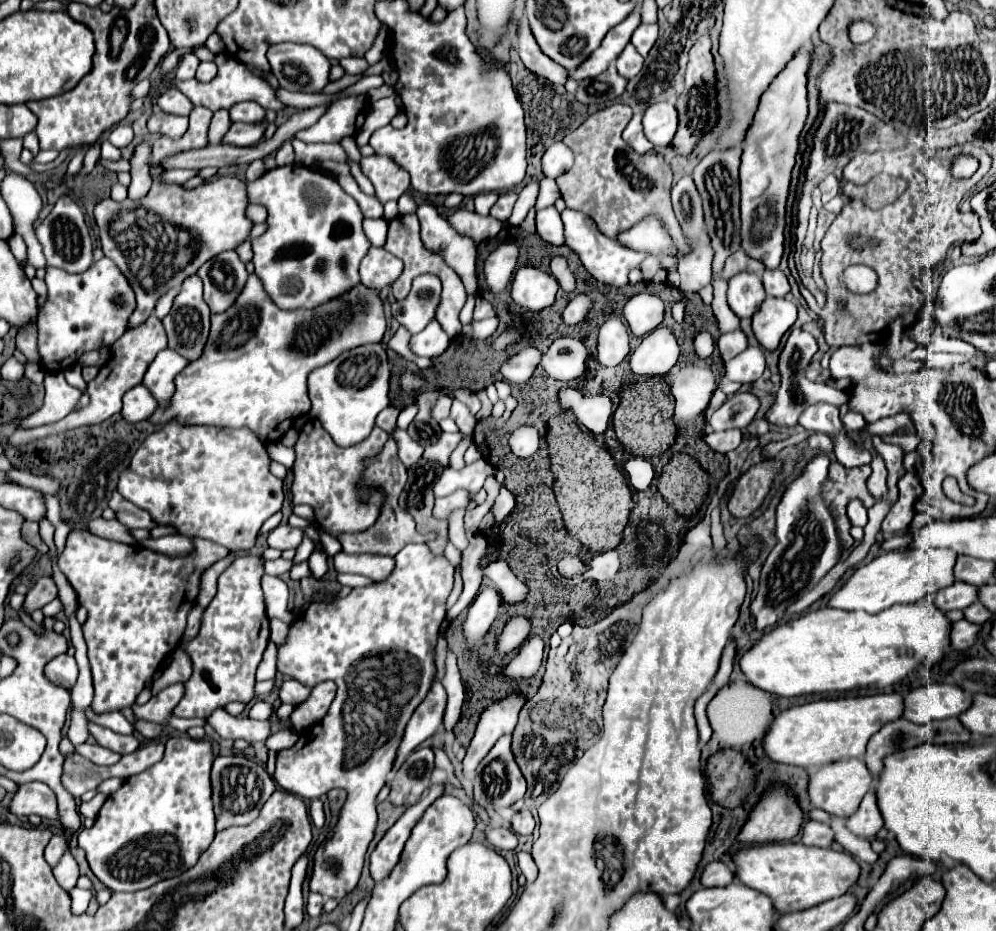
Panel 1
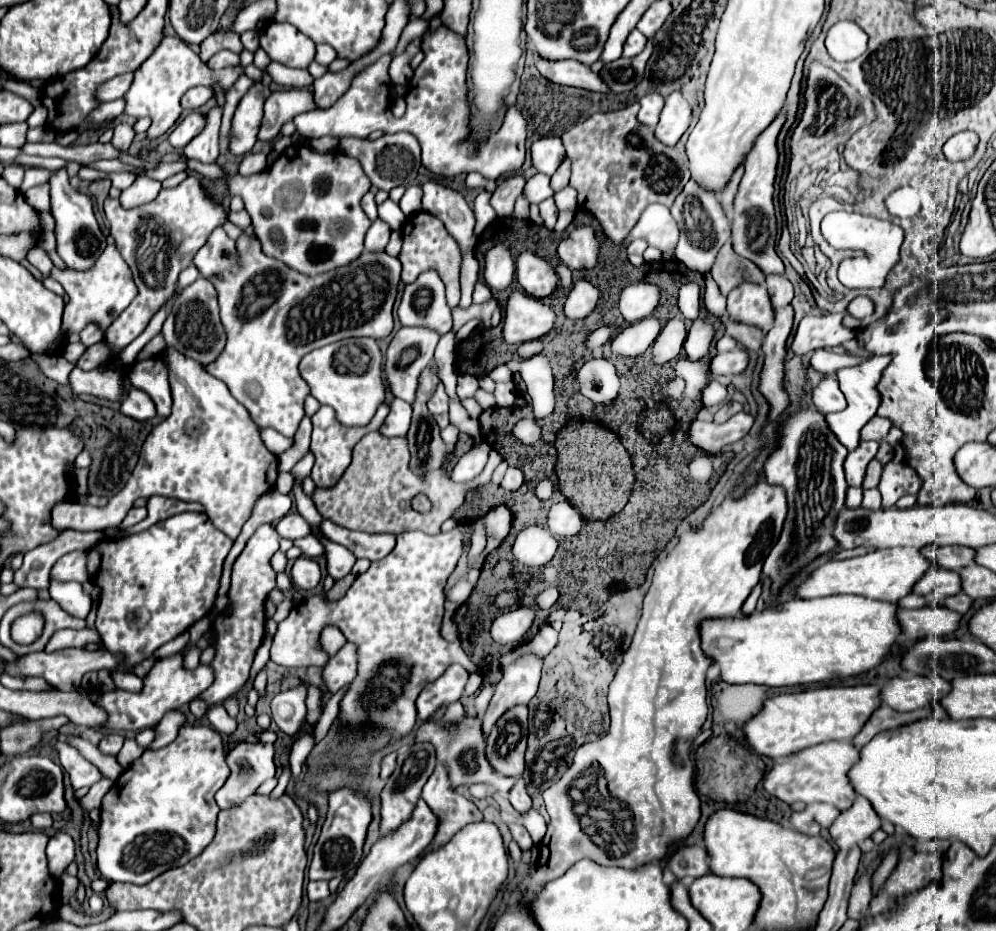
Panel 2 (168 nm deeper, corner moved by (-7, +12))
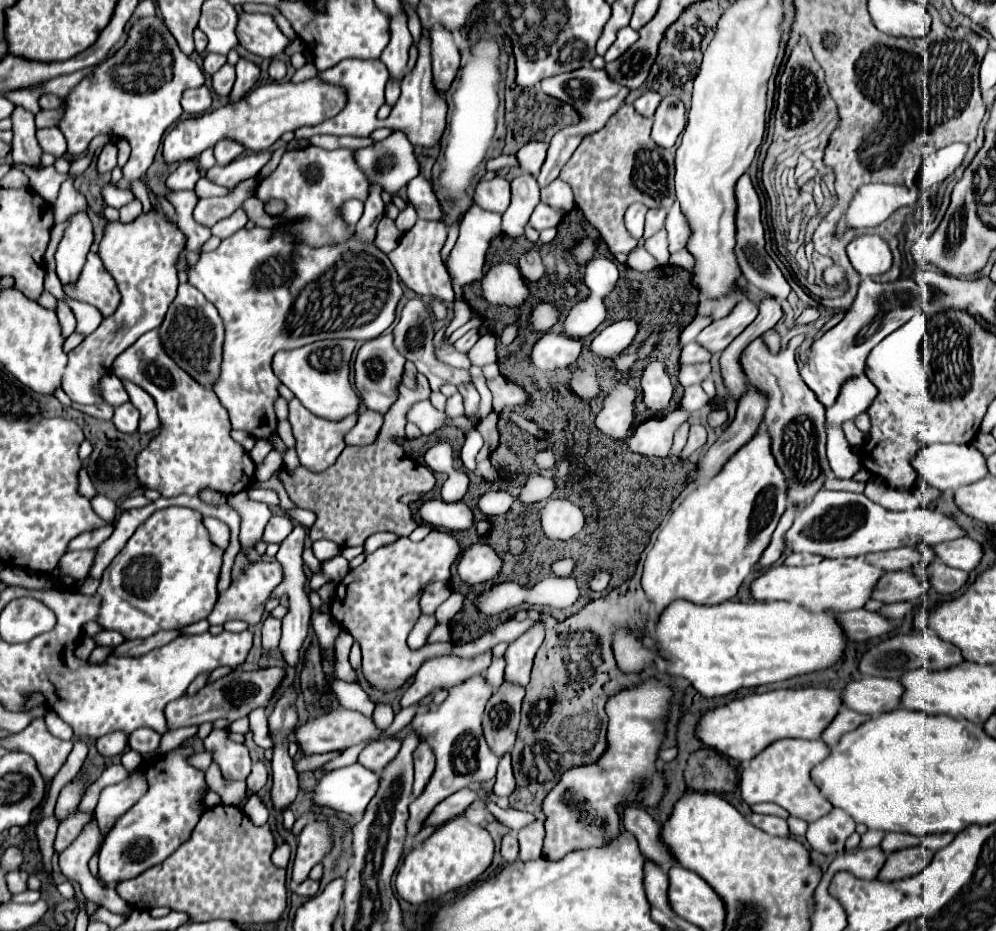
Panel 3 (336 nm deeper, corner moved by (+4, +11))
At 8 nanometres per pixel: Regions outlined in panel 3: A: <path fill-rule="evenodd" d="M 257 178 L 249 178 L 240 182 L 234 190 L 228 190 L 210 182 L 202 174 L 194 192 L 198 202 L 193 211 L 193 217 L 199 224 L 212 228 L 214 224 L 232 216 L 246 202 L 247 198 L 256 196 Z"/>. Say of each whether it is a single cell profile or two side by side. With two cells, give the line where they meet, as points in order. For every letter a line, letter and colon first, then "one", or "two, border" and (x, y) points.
A: two, border (229, 192), (223, 195), (199, 199)

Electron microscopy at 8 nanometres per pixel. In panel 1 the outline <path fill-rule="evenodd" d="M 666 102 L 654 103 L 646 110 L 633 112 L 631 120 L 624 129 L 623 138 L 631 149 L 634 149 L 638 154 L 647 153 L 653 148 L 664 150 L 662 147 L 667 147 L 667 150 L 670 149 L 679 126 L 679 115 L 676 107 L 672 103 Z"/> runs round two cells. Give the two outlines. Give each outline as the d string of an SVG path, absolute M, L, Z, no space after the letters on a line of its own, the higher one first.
M654 103L643 110L643 129L655 149L670 149L679 126L679 115L672 103Z
M643 110L633 112L633 116L623 132L624 141L638 154L647 153L647 151L655 148L655 145L652 145L646 137L642 121Z

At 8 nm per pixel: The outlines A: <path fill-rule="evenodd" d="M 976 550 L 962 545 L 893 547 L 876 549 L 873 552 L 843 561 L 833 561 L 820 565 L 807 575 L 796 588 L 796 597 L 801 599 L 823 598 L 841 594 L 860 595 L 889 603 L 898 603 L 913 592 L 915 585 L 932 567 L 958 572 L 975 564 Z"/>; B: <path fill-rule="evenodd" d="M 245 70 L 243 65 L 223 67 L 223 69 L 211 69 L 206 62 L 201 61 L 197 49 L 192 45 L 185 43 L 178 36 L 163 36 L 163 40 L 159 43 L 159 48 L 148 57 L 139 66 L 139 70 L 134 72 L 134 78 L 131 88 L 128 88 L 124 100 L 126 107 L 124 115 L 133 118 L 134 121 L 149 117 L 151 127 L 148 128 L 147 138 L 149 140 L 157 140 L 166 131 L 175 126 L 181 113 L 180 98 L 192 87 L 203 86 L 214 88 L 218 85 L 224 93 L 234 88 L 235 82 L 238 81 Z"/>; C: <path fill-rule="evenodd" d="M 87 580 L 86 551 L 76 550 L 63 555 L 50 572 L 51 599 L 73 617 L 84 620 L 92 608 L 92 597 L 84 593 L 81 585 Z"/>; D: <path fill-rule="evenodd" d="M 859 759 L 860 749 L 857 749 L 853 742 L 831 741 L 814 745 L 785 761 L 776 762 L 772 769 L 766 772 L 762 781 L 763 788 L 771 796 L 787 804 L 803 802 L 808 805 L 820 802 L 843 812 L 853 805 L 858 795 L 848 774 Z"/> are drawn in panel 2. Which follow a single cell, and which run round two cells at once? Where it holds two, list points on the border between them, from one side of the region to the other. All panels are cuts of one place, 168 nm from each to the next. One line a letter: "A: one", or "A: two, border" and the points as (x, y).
A: two, border (922, 548), (921, 550), (940, 567)
B: one
C: two, border (50, 580), (76, 581), (80, 584)
D: one

